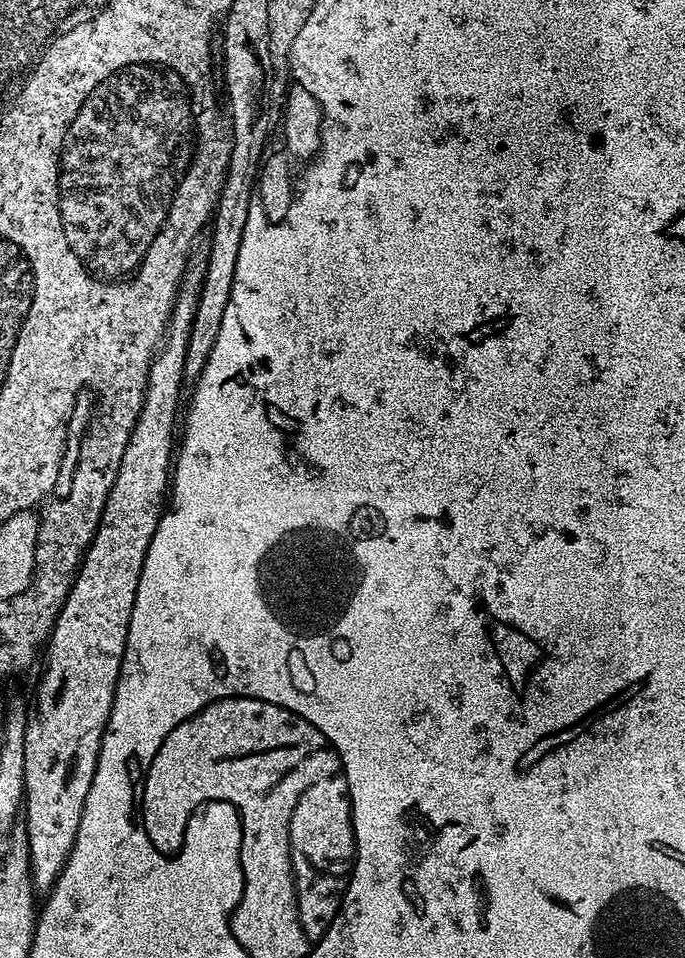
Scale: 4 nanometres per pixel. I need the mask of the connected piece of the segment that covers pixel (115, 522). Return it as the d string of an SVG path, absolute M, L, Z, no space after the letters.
M193 251L188 258L184 276L180 279L180 288L176 291L176 301L168 319L168 327L164 330L163 341L148 371L148 385L144 391L142 410L126 442L126 450L116 471L114 486L110 486L106 506L100 515L100 525L96 527L94 538L84 551L84 558L80 561L75 580L72 581L72 589L68 592L56 624L52 627L52 634L46 641L48 653L44 656L44 673L41 674L40 685L36 688L36 709L31 709L24 743L26 770L22 822L24 818L24 832L28 835L28 867L32 873L32 887L37 893L47 894L56 885L60 871L72 852L74 838L78 834L78 822L82 822L82 810L86 806L86 794L90 794L90 782L94 780L100 743L108 725L118 674L124 661L126 634L130 626L130 614L134 610L134 598L146 550L150 550L150 538L154 538L154 530L158 530L160 515L164 513L166 497L170 492L174 437L178 432L178 417L182 412L180 387L185 387L186 384L186 346L190 338L190 326L198 310L198 298L202 294L207 265L208 258L203 251Z

